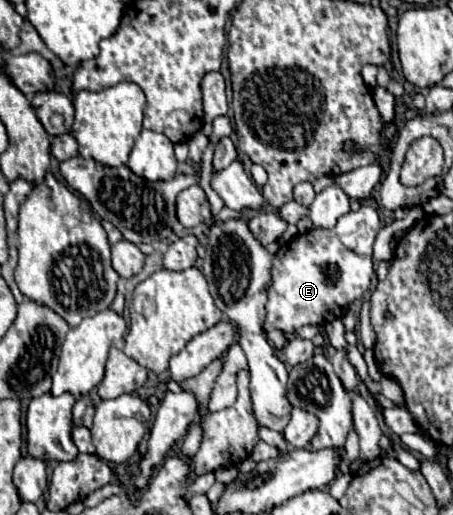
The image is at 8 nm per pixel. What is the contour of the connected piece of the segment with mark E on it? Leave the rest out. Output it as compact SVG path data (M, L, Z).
M362 205L358 211L342 215L332 229L312 229L284 243L274 259L272 285L268 287L266 331L280 329L296 335L304 325L326 325L342 317L350 303L364 297L374 277L372 245L380 231L376 207Z

